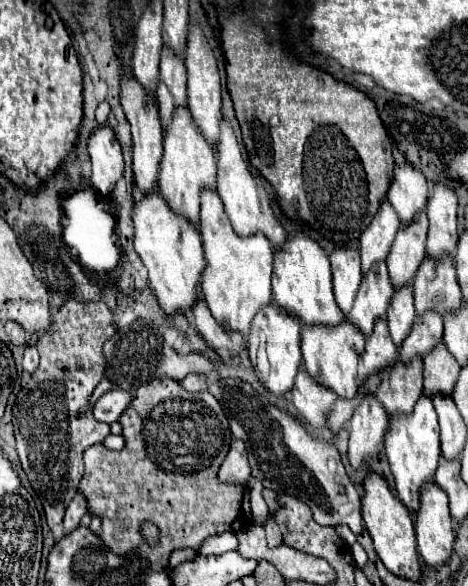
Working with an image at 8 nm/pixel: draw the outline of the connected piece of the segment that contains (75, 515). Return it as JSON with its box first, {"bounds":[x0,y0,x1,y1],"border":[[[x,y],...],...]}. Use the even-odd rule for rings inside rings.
{"bounds":[63,492,87,534],"border":[[[77,492],[75,498],[71,500],[71,504],[67,506],[67,512],[65,512],[65,520],[63,520],[65,534],[69,534],[81,522],[85,512],[87,512],[87,500],[85,500],[85,496],[81,492]]]}

